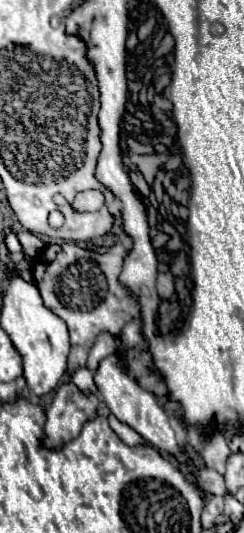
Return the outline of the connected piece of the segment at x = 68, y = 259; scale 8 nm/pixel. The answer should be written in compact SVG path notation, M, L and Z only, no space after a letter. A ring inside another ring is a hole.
M49 244L45 248L45 252L41 254L47 254L47 252L55 252L55 258L53 260L47 260L45 256L41 260L35 260L35 266L33 266L33 272L35 272L35 284L43 296L43 302L49 310L53 310L61 320L65 320L67 328L69 328L69 336L71 336L71 356L69 356L69 374L75 372L75 368L79 366L85 366L85 360L87 360L87 354L89 354L89 348L93 346L95 342L95 336L99 332L111 332L111 334L119 334L121 328L133 320L135 316L139 316L139 304L137 300L133 298L133 294L129 292L129 288L125 288L121 282L119 282L119 274L121 274L121 268L123 268L123 260L127 256L127 248L121 246L121 244L115 244L107 254L99 256L95 254L93 250L85 250L85 248L79 248L77 244Z

